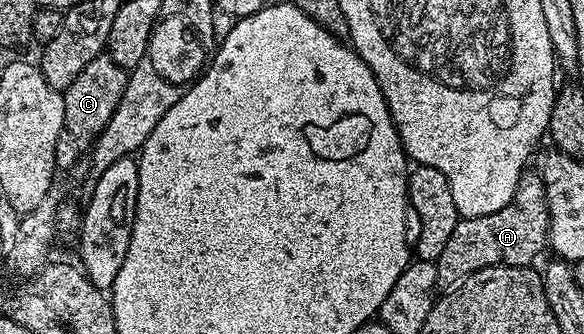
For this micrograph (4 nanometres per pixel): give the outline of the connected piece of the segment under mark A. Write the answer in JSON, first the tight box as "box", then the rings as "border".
{"box":[436,169,550,285],"border":[[[525,169],[520,175],[520,184],[516,187],[516,197],[513,202],[507,203],[498,213],[490,213],[486,217],[470,217],[461,219],[454,225],[454,233],[450,233],[450,241],[442,248],[442,253],[436,258],[436,278],[441,284],[459,285],[465,277],[473,271],[481,271],[487,267],[526,267],[535,264],[540,250],[545,250],[548,243],[548,226],[550,225],[550,213],[546,201],[546,189],[539,170]]]}

